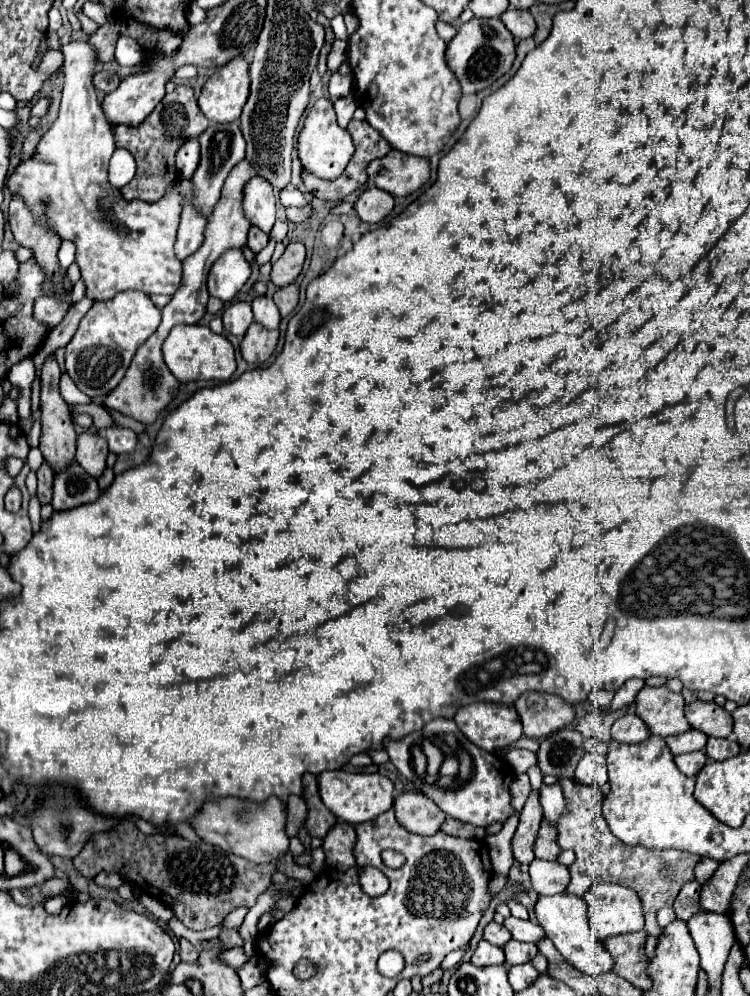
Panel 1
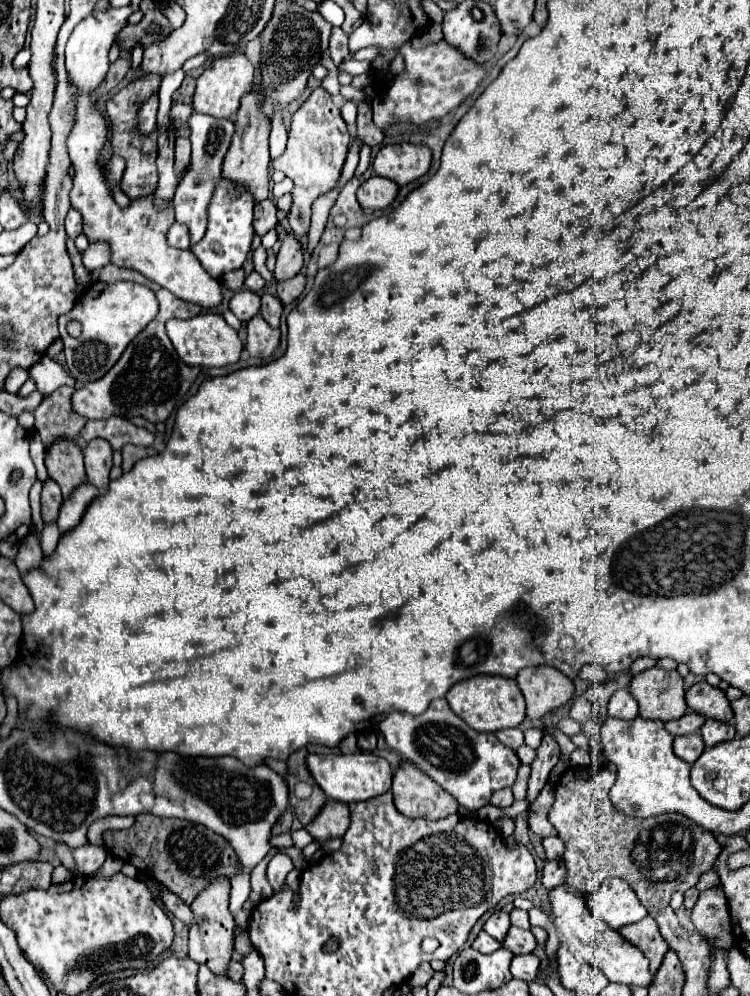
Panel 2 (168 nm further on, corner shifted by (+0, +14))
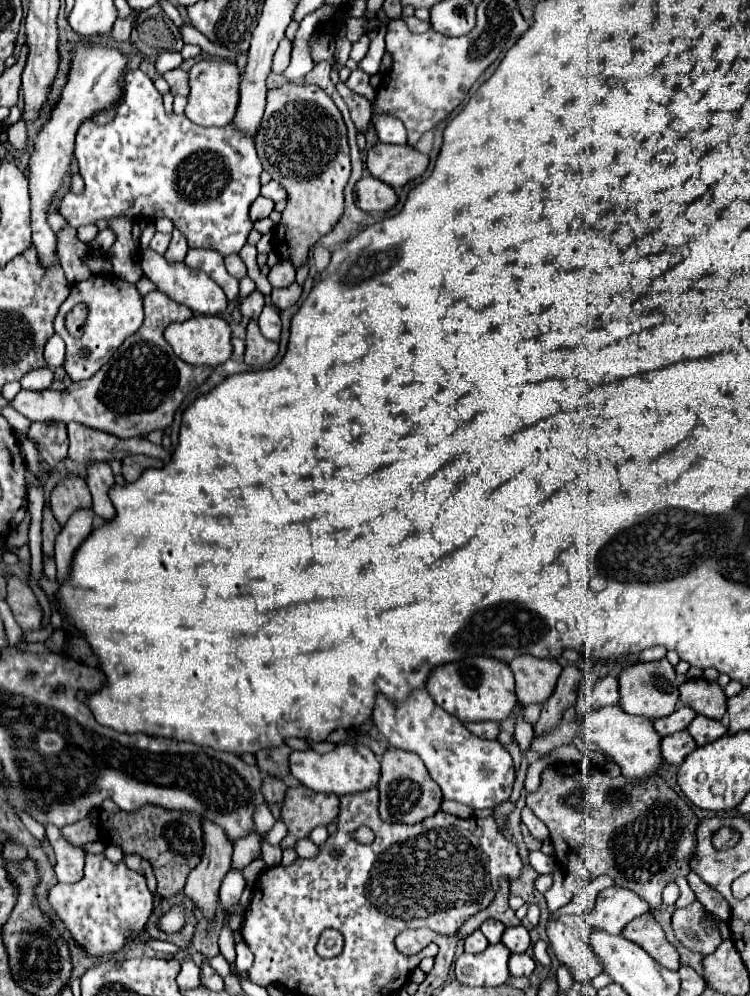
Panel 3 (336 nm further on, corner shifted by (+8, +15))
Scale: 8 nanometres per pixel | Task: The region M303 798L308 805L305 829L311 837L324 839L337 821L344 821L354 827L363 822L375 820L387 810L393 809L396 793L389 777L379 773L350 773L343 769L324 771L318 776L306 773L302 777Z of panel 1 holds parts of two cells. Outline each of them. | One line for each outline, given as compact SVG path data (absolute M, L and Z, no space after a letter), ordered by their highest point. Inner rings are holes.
M343 769L324 771L318 775L319 794L322 802L337 816L339 821L352 824L354 827L363 822L375 820L387 810L393 809L396 793L395 786L389 777L379 773L350 773Z
M306 773L302 777L303 798L308 805L308 816L305 821L305 829L311 837L324 839L328 831L337 823L337 816L332 814L319 794L318 776Z

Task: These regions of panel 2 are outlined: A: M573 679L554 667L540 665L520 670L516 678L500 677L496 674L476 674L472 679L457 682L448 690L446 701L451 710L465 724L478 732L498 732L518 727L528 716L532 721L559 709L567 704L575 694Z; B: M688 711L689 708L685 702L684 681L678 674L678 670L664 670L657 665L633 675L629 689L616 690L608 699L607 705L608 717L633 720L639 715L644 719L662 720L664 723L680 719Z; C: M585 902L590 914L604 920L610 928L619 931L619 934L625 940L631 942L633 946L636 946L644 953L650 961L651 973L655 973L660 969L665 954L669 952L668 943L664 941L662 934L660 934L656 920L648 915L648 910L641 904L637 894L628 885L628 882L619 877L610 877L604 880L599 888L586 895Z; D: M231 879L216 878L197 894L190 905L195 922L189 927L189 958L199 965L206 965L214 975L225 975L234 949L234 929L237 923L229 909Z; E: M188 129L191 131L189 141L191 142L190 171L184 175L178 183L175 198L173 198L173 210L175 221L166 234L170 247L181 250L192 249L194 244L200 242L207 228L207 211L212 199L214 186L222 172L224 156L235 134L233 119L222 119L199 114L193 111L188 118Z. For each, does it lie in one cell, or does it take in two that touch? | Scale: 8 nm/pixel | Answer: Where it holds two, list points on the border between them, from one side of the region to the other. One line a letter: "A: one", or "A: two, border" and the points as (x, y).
A: two, border (515, 679), (514, 681), (524, 698), (525, 713), (527, 715)
B: two, border (629, 689), (629, 693), (637, 703), (637, 712), (639, 714)
C: two, border (648, 915), (640, 921), (628, 923), (618, 930)
D: one
E: two, border (174, 221), (183, 224), (187, 228), (189, 243), (192, 247)

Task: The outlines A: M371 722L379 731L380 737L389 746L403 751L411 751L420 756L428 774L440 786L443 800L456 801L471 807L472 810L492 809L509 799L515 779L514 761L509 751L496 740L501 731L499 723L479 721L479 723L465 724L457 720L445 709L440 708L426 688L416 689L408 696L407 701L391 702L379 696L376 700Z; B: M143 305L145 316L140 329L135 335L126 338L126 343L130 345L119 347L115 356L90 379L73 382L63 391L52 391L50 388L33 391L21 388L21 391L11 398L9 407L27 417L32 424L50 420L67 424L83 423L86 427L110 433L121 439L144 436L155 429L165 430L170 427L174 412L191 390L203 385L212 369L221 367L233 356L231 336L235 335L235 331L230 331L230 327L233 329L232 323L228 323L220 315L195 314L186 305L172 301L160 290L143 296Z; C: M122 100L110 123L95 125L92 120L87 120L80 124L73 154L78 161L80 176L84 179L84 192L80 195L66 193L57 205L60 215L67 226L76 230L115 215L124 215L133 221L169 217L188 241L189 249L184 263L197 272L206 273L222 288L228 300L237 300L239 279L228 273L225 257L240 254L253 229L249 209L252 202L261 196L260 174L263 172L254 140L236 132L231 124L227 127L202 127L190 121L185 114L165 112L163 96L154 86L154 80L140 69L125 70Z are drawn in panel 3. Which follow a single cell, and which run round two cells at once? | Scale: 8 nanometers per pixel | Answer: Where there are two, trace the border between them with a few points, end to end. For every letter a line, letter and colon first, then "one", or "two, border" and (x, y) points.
A: two, border (466, 724), (465, 726), (476, 735), (495, 740)
B: two, border (195, 314), (186, 320), (171, 322), (162, 335), (181, 360), (212, 368)
C: two, border (189, 248), (211, 249), (218, 252), (224, 258)

